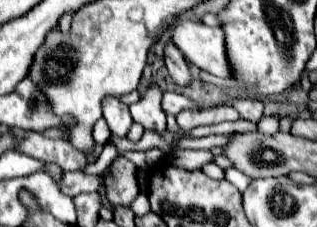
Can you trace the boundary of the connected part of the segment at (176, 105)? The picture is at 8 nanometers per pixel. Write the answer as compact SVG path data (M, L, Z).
M167 91L167 93L163 95L163 111L165 111L165 113L173 113L173 115L177 115L179 111L185 111L185 109L189 109L189 111L197 111L197 109L201 109L201 107L199 107L199 103L191 103L191 99L183 97L181 93Z

